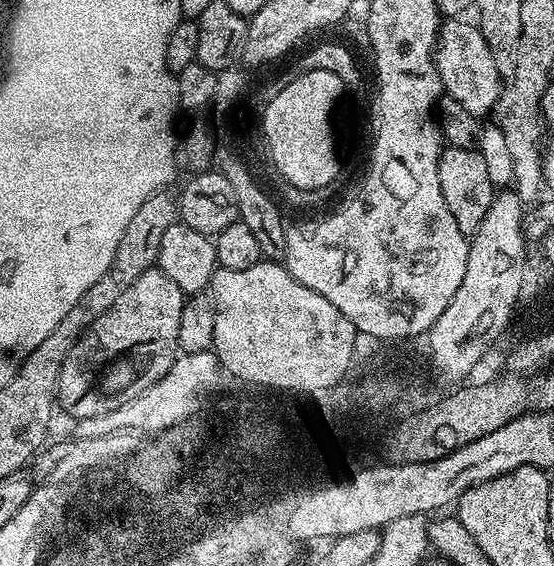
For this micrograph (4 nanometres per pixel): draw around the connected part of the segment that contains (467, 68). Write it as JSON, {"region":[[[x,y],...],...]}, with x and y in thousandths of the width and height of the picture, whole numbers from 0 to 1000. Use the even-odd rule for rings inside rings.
{"region":[[[805,30],[798,37],[789,55],[785,108],[796,136],[798,161],[809,171],[829,177],[829,184],[836,184],[836,191],[843,191],[843,198],[850,198],[868,212],[874,210],[874,201],[888,203],[892,200],[897,170],[904,161],[904,136],[901,120],[894,120],[894,99],[886,99],[886,85],[879,85],[879,71],[872,71],[866,51],[856,41],[852,46],[850,41],[839,37],[843,35],[834,35],[830,30]]]}

